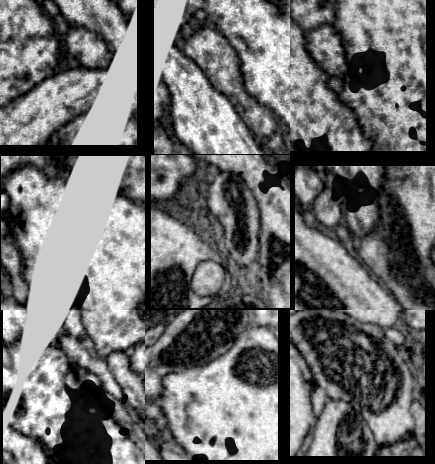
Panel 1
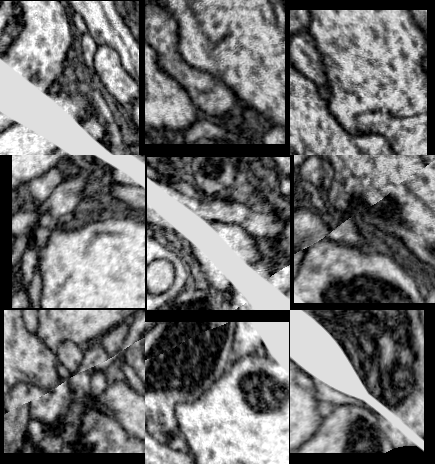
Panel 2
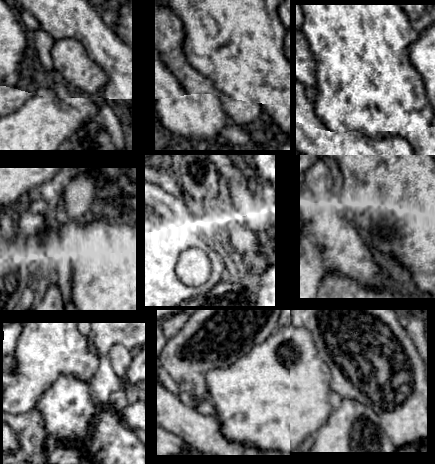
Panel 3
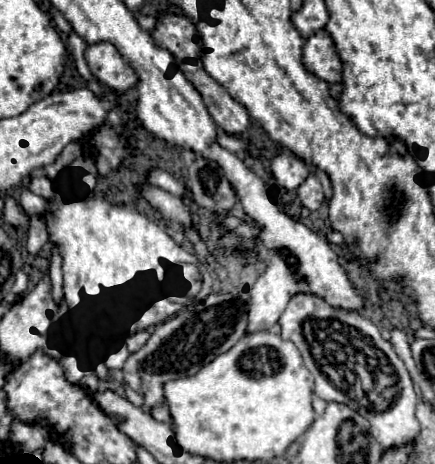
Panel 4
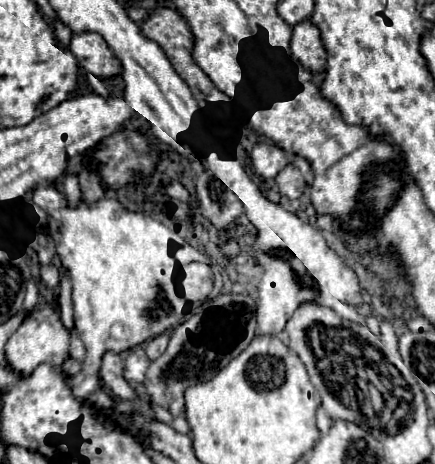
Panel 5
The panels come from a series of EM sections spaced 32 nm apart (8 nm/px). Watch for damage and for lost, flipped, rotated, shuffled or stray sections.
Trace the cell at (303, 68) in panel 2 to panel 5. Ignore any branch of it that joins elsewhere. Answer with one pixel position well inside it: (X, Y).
(306, 47)

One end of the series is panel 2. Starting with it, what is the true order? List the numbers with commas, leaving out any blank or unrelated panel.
2, 3, 4, 5, 1

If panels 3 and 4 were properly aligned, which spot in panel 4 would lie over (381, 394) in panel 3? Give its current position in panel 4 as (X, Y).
(368, 400)

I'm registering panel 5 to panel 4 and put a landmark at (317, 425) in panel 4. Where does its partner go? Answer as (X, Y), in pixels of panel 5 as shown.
(324, 446)

